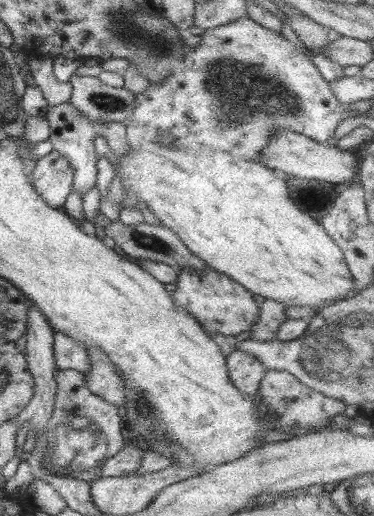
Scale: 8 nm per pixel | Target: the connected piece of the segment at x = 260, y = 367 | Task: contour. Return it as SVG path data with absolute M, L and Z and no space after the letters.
M242 350L232 351L227 358L227 372L232 383L242 392L256 396L264 377L264 364Z

